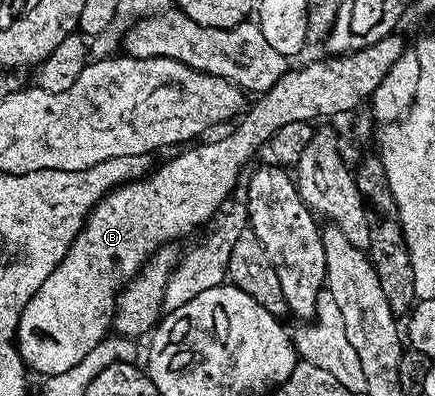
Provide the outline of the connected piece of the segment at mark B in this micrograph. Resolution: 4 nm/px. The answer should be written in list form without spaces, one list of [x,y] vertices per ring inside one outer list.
[[[394,33],[383,37],[375,45],[367,45],[358,51],[352,51],[349,55],[338,55],[336,57],[324,57],[325,59],[317,59],[314,63],[309,63],[306,67],[297,67],[286,70],[283,77],[279,77],[279,81],[275,81],[275,85],[271,85],[271,89],[260,92],[256,96],[257,99],[251,106],[236,120],[235,130],[230,135],[225,135],[222,139],[213,139],[210,143],[198,142],[196,145],[186,146],[184,149],[178,150],[174,159],[169,159],[161,168],[154,170],[152,173],[134,179],[132,183],[122,183],[116,187],[114,191],[110,191],[108,195],[104,195],[97,204],[93,206],[89,216],[85,219],[85,224],[81,232],[75,237],[75,241],[67,249],[67,253],[63,257],[63,261],[51,273],[51,277],[47,277],[47,281],[43,281],[43,285],[39,285],[39,289],[31,297],[31,301],[27,301],[27,305],[23,309],[23,313],[19,317],[19,325],[17,326],[17,351],[21,355],[21,360],[25,362],[26,368],[30,372],[38,371],[41,375],[52,377],[59,373],[67,373],[67,369],[71,369],[71,365],[79,365],[79,361],[83,361],[83,357],[87,357],[87,353],[91,353],[91,349],[95,349],[110,334],[113,327],[113,316],[117,310],[117,296],[124,288],[125,284],[130,282],[141,272],[145,265],[145,260],[153,254],[159,247],[172,244],[173,239],[181,239],[184,235],[192,233],[196,227],[201,227],[205,222],[208,224],[222,210],[217,204],[217,151],[241,151],[241,135],[254,135],[261,145],[268,144],[269,139],[275,133],[275,129],[279,129],[282,125],[287,125],[287,121],[317,121],[320,115],[345,115],[348,111],[356,112],[360,103],[368,104],[373,98],[375,89],[379,89],[379,83],[383,81],[383,77],[387,77],[387,73],[391,69],[391,65],[395,65],[395,61],[399,61],[399,57],[407,50],[407,43],[400,39],[400,34]]]

